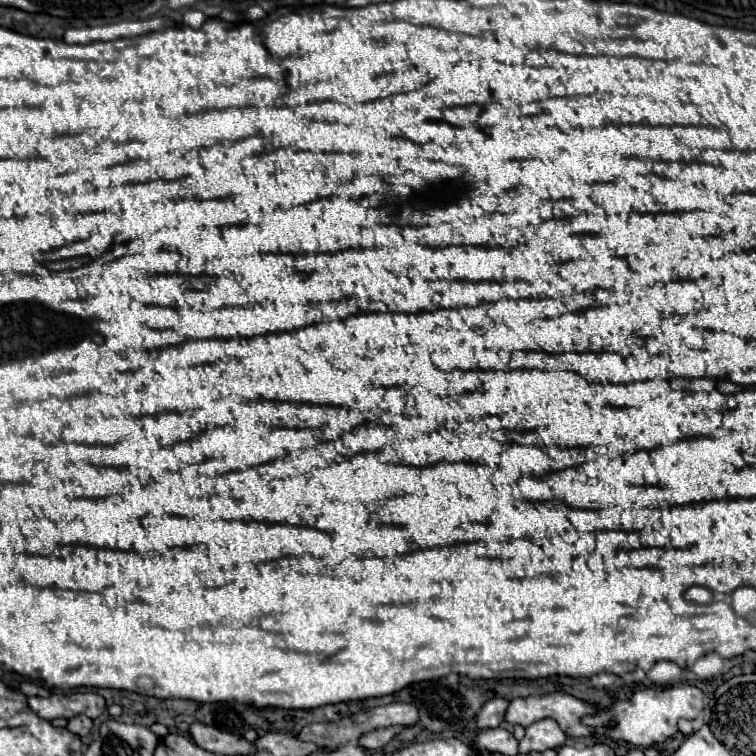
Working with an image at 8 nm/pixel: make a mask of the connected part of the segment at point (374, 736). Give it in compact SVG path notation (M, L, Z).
M387 727L387 729L375 729L367 735L361 737L361 745L365 749L371 749L371 751L377 751L381 747L385 747L393 737L397 737L399 733L403 731L403 727Z

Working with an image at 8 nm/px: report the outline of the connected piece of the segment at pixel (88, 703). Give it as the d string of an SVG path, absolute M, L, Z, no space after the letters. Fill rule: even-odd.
M55 693L47 699L43 697L29 697L29 707L41 719L55 719L65 717L71 719L75 715L87 715L91 719L99 717L105 709L105 699L97 693Z

